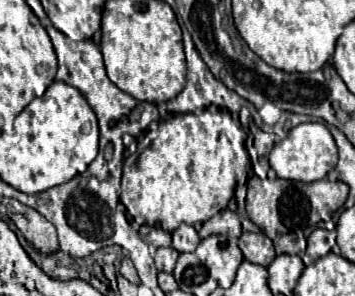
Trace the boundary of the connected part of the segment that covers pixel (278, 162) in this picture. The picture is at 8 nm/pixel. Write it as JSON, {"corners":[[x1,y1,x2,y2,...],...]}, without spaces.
{"corners":[[307,122,295,126,287,138,283,138,279,144,269,153,269,165,280,179,299,180,299,182,315,182,327,176,327,172,337,164,337,146,321,122]]}

